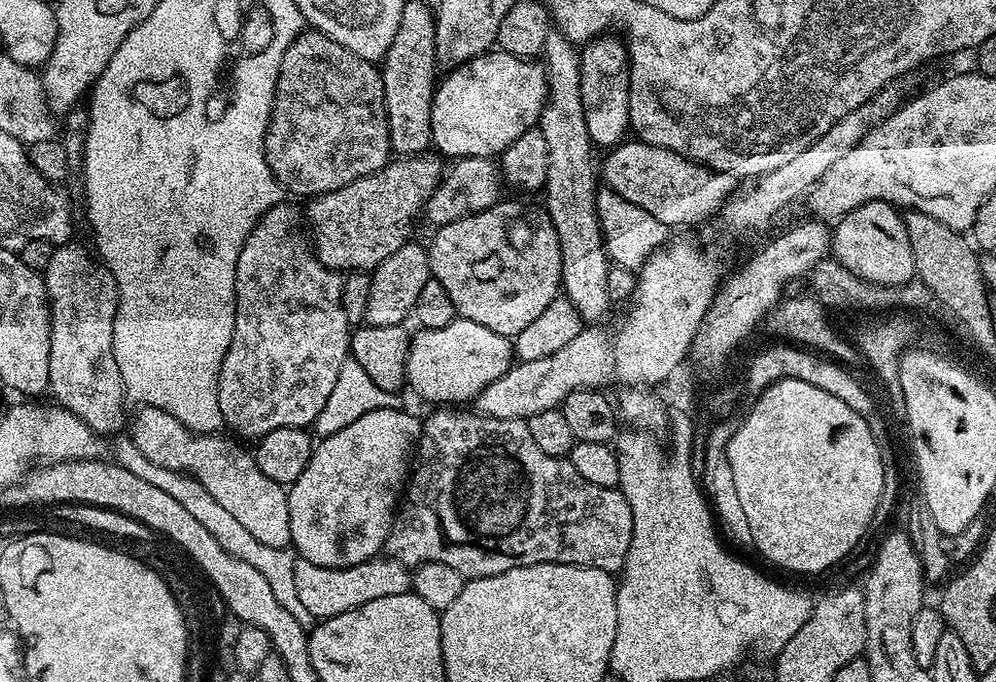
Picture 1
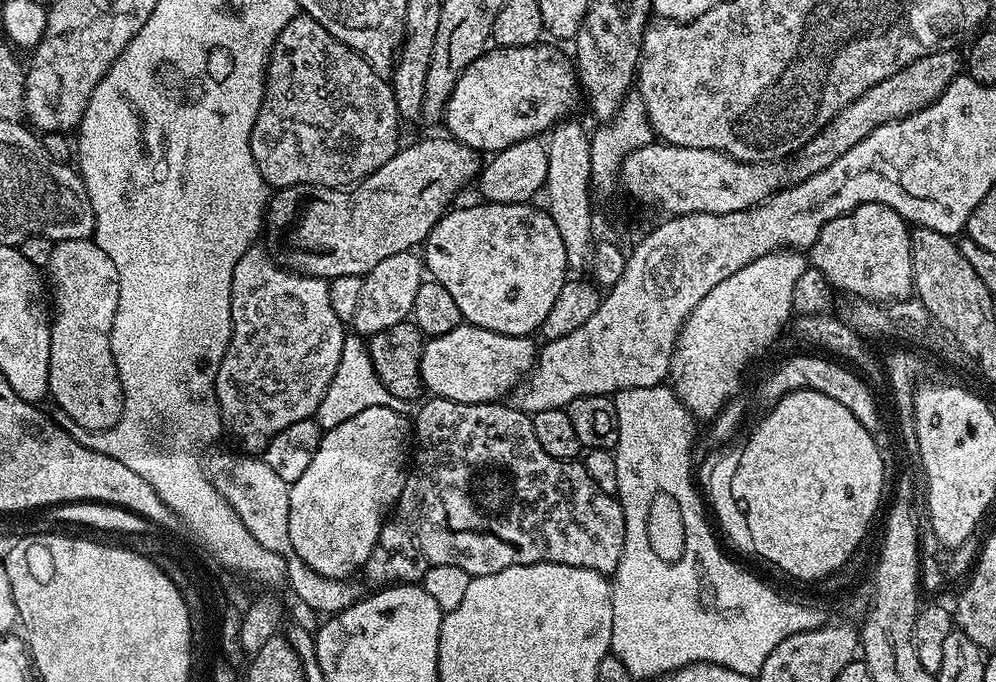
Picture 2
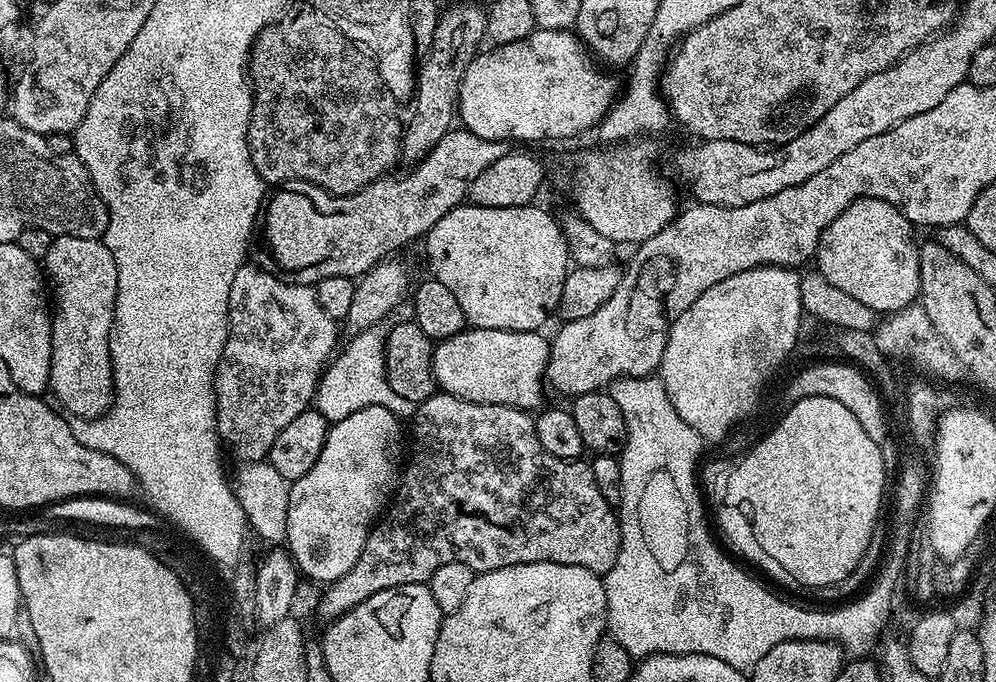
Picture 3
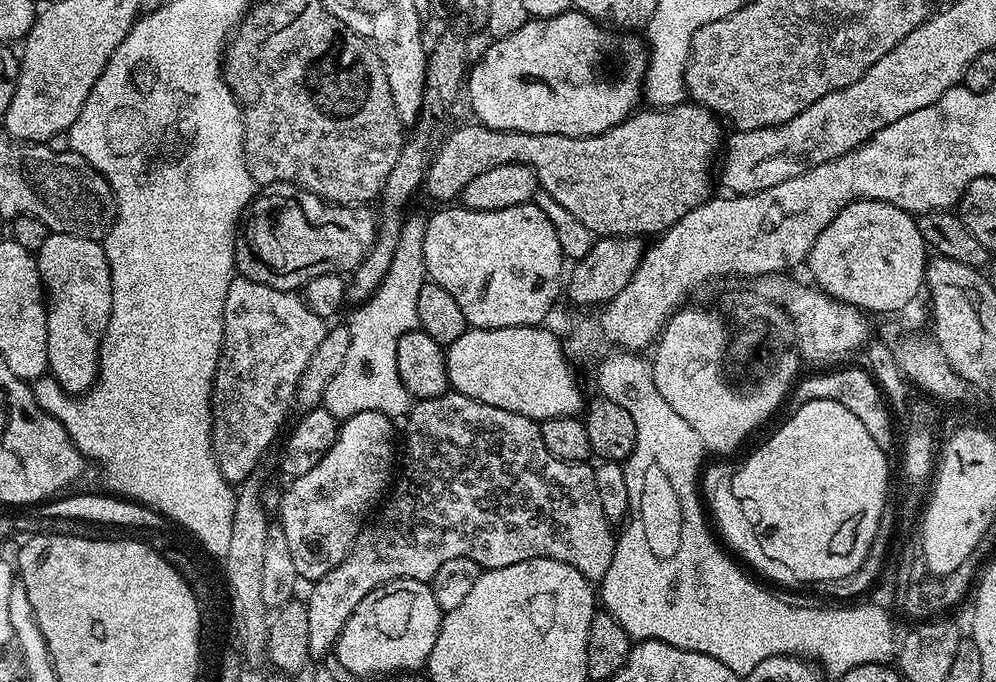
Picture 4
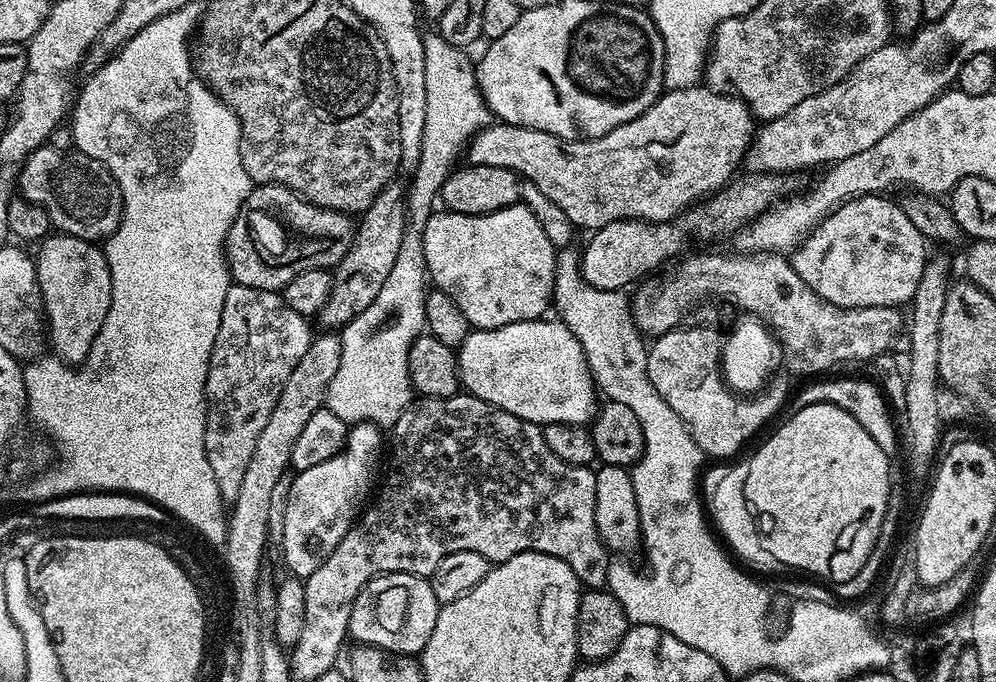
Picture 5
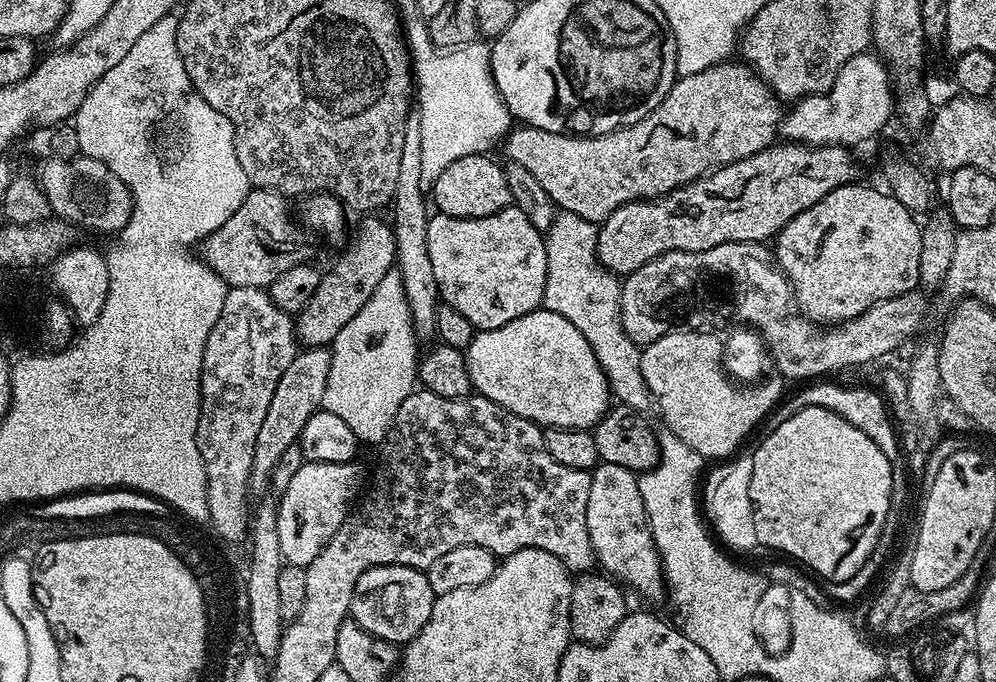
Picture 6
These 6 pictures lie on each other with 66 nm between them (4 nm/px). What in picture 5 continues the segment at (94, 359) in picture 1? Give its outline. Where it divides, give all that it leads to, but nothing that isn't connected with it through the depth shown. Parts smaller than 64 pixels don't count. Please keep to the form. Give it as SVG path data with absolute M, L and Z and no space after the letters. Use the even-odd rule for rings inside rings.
M52 234L39 243L35 264L53 353L73 366L83 363L110 308L112 279L103 249L77 236Z

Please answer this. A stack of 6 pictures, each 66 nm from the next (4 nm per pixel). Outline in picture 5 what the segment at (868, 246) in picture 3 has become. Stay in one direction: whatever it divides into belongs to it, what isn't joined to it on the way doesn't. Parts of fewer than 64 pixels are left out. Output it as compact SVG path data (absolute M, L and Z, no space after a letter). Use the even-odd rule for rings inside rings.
M884 194L856 196L842 206L838 206L822 223L813 228L812 233L799 248L791 253L794 270L826 302L839 308L869 308L870 306L904 306L912 300L922 278L926 253L924 236L906 218L899 203Z

